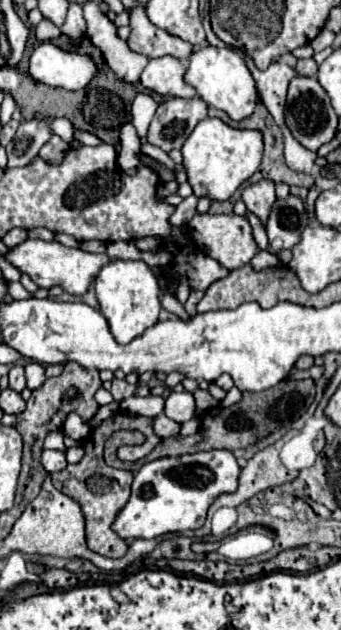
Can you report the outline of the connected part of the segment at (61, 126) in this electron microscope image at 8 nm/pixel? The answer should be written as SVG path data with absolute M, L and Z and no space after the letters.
M54 118L54 120L50 122L50 130L52 130L54 134L58 134L62 140L72 142L72 146L74 146L74 148L78 148L78 146L80 146L78 142L74 142L74 140L72 140L74 126L70 124L70 120L66 120L66 118Z

